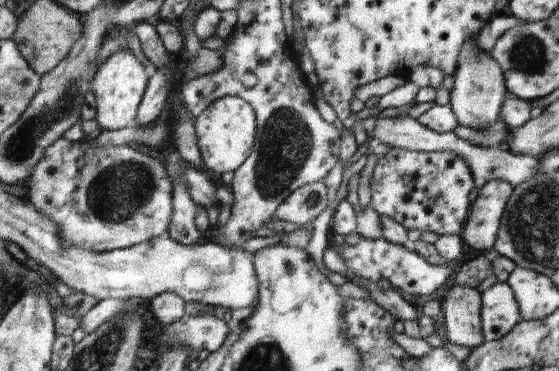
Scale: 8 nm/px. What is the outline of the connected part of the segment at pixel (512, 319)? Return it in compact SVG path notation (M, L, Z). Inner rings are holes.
M497 282L484 291L484 337L488 341L507 335L522 319L518 299L507 282Z

